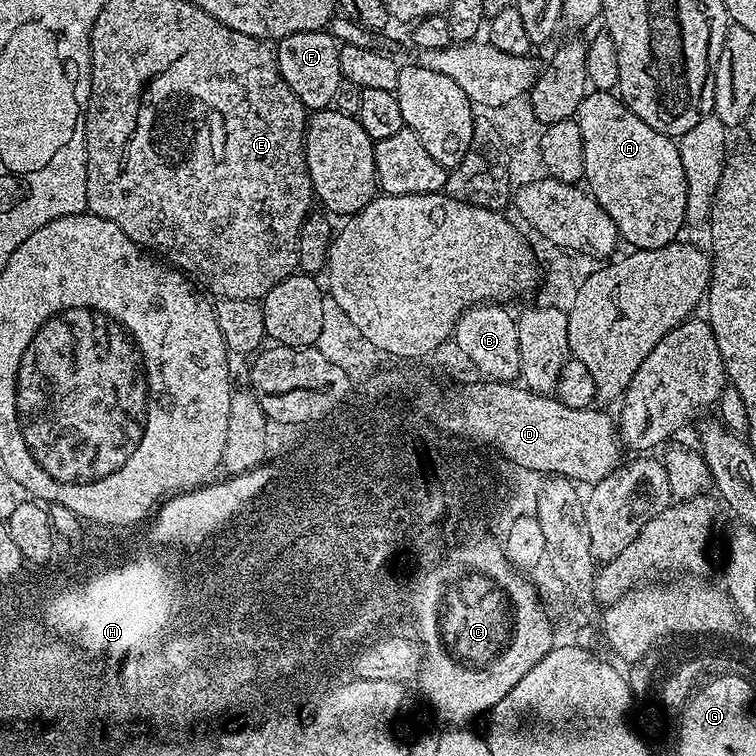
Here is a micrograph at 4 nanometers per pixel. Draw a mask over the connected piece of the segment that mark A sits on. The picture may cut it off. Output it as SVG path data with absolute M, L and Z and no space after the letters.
M589 91L584 101L578 106L574 117L578 130L582 130L582 154L584 155L584 178L583 183L586 185L587 191L598 202L598 206L602 206L602 210L606 210L606 214L610 214L610 218L616 227L617 237L621 241L624 240L636 250L658 250L662 246L673 243L677 239L676 236L680 232L680 227L685 227L686 221L686 198L688 197L688 187L686 186L686 170L682 170L682 154L680 153L680 145L675 139L666 134L662 134L658 130L654 130L654 126L646 126L646 122L642 122L642 118L638 118L638 114L634 114L634 110L630 110L620 99L619 95L612 92Z

